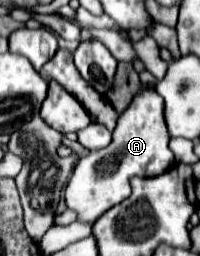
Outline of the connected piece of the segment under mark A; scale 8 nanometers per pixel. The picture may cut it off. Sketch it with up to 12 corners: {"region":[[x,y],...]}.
{"region":[[142,86],[106,148],[64,190],[94,224],[130,196],[130,176],[174,166],[164,100]]}

